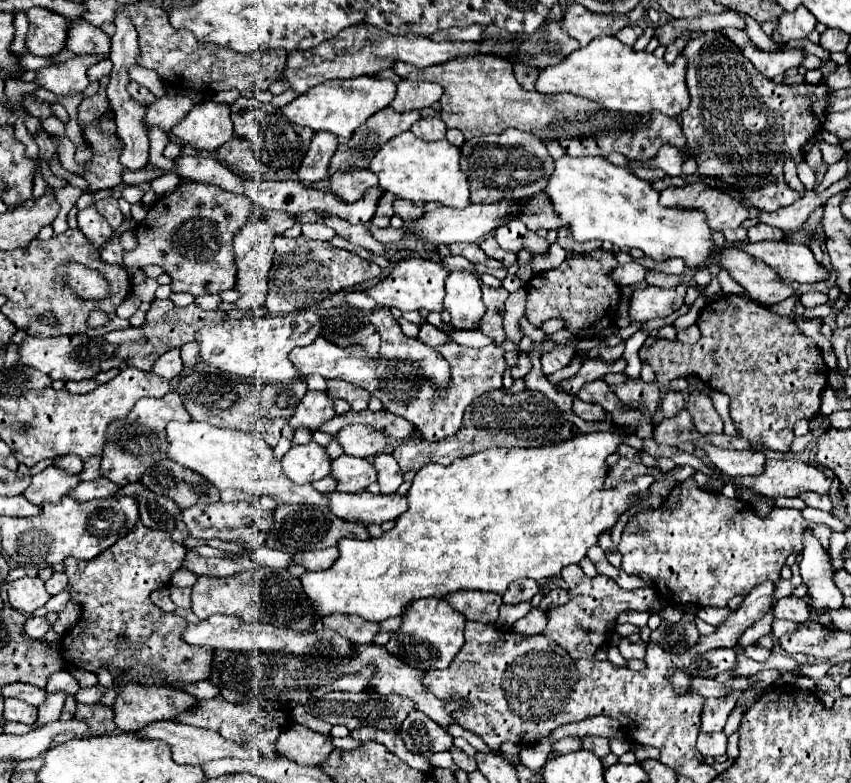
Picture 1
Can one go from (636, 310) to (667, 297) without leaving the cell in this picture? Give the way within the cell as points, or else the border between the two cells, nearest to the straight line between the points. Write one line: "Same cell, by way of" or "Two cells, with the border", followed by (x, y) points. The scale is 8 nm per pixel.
Same cell, by way of (651, 307)

